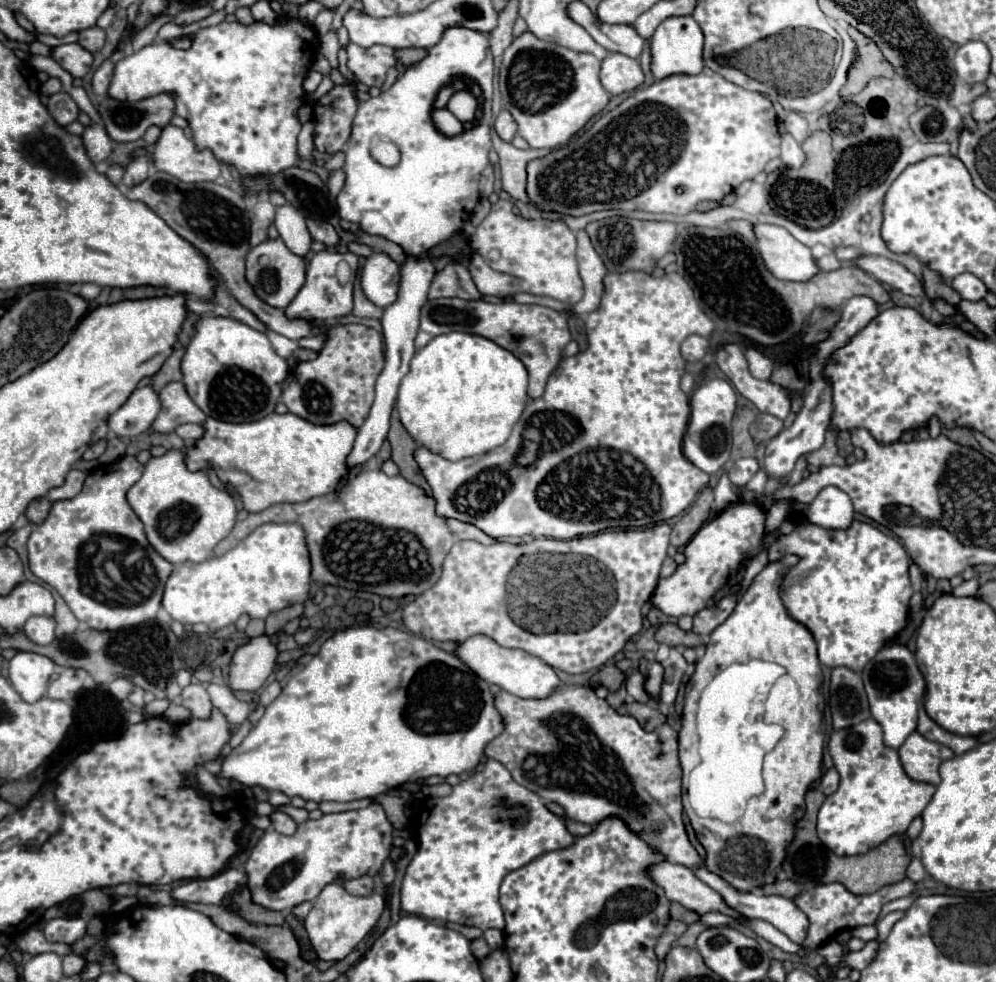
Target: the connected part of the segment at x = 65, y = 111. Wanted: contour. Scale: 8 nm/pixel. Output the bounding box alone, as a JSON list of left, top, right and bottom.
[47,92,79,126]

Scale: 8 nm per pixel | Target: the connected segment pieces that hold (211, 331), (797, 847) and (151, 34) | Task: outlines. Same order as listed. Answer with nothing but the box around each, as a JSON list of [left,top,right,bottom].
[[181,316,289,422],[783,790,911,894],[131,16,171,52]]

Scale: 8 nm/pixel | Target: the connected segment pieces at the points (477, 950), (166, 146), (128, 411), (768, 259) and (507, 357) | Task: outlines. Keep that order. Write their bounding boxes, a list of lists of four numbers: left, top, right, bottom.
[[471,938,491,960],[153,124,219,182],[109,386,159,436],[753,224,819,282],[397,332,527,460]]

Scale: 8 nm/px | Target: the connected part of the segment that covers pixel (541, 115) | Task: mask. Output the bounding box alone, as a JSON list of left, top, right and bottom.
[499,30,609,150]

